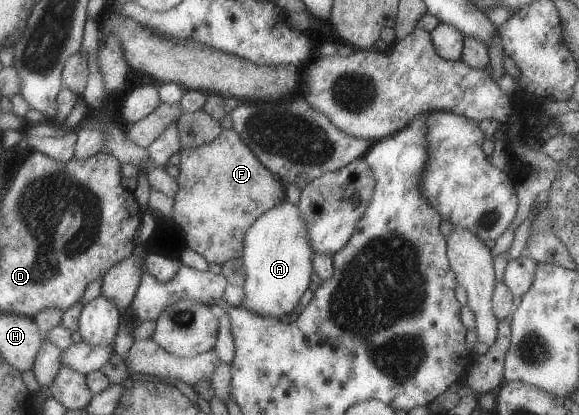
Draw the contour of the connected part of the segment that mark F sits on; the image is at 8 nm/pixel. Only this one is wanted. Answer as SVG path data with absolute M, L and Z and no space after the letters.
M233 128L222 129L209 144L180 148L178 153L179 174L176 178L177 192L172 198L172 220L181 228L187 248L200 254L209 264L221 265L229 258L242 258L243 237L247 228L258 216L286 201L285 185L257 160Z

